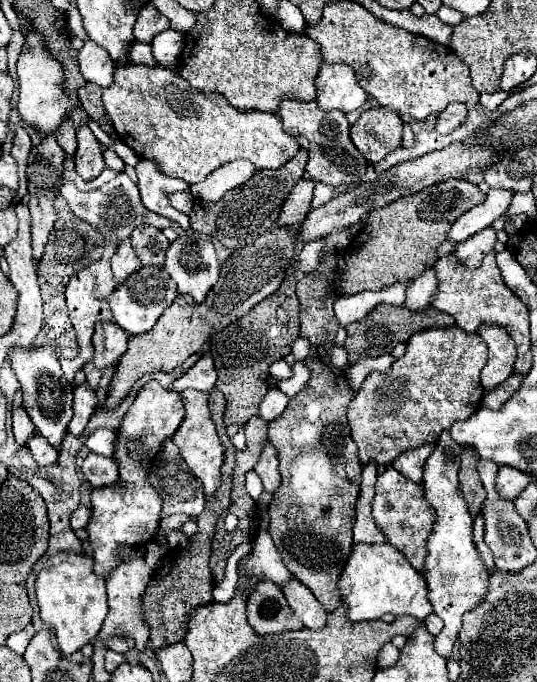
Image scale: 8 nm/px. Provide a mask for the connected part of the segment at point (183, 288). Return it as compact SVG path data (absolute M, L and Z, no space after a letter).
M181 235L167 249L163 267L167 269L171 279L177 283L177 289L181 295L191 295L195 299L195 303L201 303L205 299L205 295L211 291L211 287L217 283L221 263L215 257L215 249L213 249L211 241Z

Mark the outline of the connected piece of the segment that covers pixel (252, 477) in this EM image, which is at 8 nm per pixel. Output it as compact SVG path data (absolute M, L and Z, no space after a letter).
M249 471L249 473L247 473L247 483L245 483L245 487L247 487L247 493L249 493L255 501L257 501L259 495L263 493L261 479L259 479L259 475L257 475L255 471Z

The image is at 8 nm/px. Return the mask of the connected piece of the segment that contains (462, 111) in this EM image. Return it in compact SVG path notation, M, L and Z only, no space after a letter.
M451 103L439 115L435 123L435 131L441 135L449 135L453 129L457 129L465 121L465 117L467 117L467 107L463 103Z

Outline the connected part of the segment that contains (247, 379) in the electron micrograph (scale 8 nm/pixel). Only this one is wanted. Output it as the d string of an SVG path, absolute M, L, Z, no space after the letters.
M287 277L281 287L267 297L265 301L261 301L259 305L255 305L247 315L243 315L241 319L237 319L235 323L231 323L227 329L215 333L211 337L211 355L215 361L215 369L217 369L217 389L225 395L227 401L227 409L225 409L225 425L245 425L253 415L259 413L259 403L267 393L267 383L265 379L269 377L269 365L285 355L291 353L291 345L293 341L299 337L299 301L295 295L295 277Z

